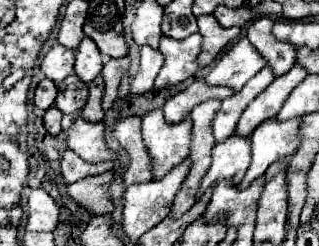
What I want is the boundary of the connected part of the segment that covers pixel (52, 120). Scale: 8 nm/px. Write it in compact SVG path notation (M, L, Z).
M51 107L51 109L45 111L45 129L51 135L59 135L61 133L61 117L63 117L63 113L57 107Z

